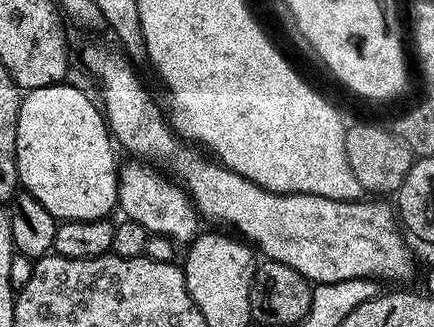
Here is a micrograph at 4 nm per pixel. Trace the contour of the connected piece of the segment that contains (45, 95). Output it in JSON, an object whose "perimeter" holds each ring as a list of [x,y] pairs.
{"perimeter":[[[55,84],[48,87],[40,87],[37,90],[29,90],[20,99],[20,111],[17,118],[17,176],[19,178],[19,185],[23,187],[27,193],[33,194],[35,198],[40,201],[42,208],[46,208],[58,220],[67,220],[70,222],[93,222],[99,218],[107,219],[108,213],[111,210],[115,211],[118,206],[118,199],[116,193],[120,187],[120,180],[118,177],[118,165],[116,166],[116,154],[112,151],[114,147],[114,139],[106,125],[105,119],[97,110],[92,110],[92,102],[86,95],[80,94],[80,90],[76,86],[68,86],[69,84]]]}

